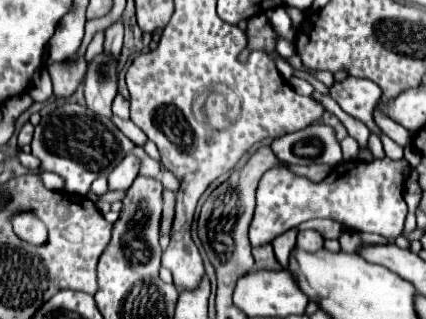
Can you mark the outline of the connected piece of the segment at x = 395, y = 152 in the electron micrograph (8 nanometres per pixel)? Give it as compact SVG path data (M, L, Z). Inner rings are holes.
M381 132L381 142L383 142L383 150L385 150L385 154L389 158L393 158L393 160L403 158L403 148L397 142L393 142L391 138L387 138L383 132Z

